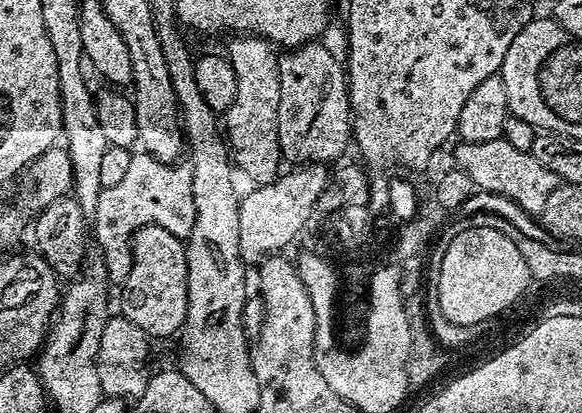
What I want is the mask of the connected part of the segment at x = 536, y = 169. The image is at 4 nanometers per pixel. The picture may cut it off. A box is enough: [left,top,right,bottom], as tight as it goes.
[454,139,561,214]

